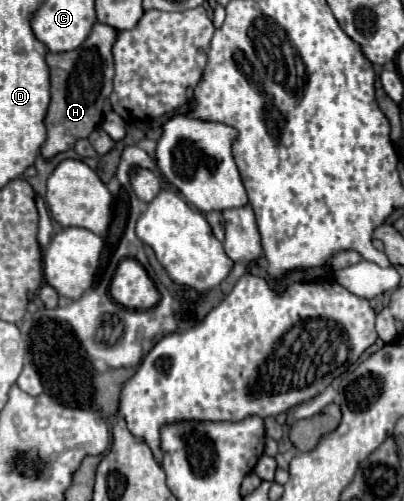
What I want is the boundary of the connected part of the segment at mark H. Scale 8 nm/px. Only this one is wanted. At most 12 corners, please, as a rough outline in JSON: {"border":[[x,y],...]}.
{"border":[[94,22],[72,52],[46,54],[42,156],[86,138],[112,92],[118,30]]}

